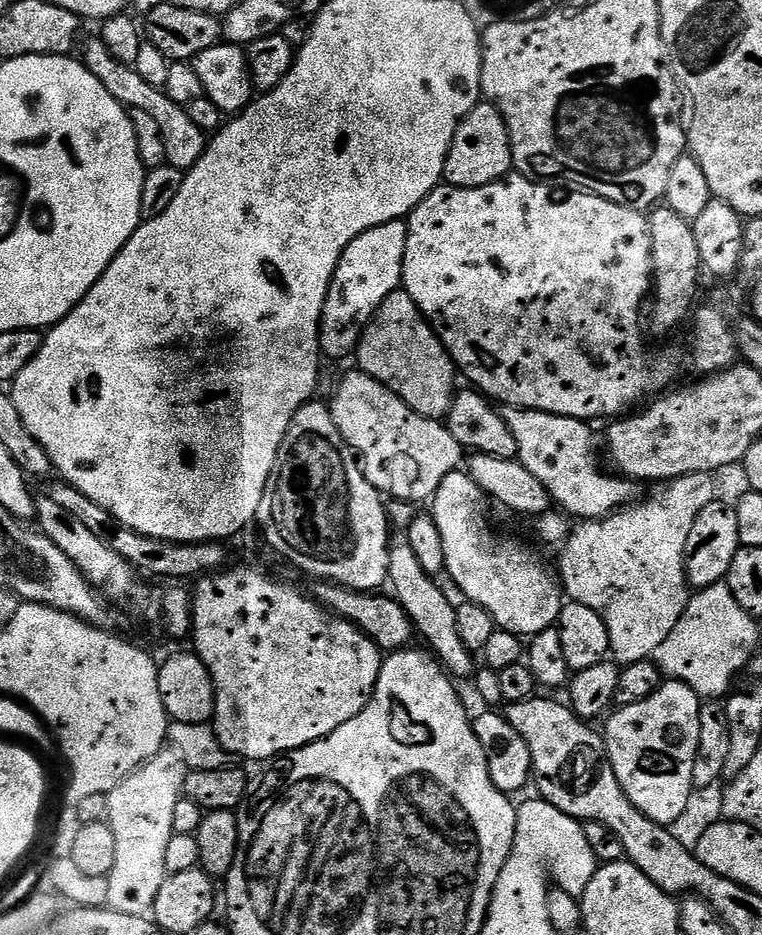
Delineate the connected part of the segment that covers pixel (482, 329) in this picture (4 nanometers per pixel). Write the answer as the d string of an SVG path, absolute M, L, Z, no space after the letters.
M509 174L502 180L477 188L455 188L453 184L441 183L413 212L408 213L406 223L408 237L404 255L403 291L414 298L425 320L436 329L436 335L444 343L444 349L451 356L452 363L463 375L464 372L468 375L468 380L472 383L469 385L475 386L485 397L493 401L501 400L501 405L504 406L533 408L575 420L597 422L596 420L607 421L609 418L629 415L649 398L664 390L659 388L666 387L675 378L676 364L672 360L664 360L652 368L648 352L644 349L644 336L640 333L640 307L643 306L644 299L646 304L654 284L652 239L648 229L648 216L641 209L618 206L591 192L565 190L560 186L527 180L519 174Z

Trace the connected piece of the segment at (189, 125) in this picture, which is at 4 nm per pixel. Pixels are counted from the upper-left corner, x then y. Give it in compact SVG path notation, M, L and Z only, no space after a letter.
M93 38L84 48L82 63L88 67L90 74L106 86L110 93L119 104L131 110L146 110L158 122L158 127L162 129L162 139L166 141L166 158L168 163L173 164L175 168L187 170L192 168L202 158L205 148L208 147L209 137L198 126L194 126L193 120L190 119L187 107L171 100L168 95L159 88L155 88L149 82L138 74L130 64L118 62L110 50L106 50L104 41L99 38Z

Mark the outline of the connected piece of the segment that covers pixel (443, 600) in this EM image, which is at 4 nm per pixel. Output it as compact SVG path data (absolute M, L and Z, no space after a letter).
M407 535L393 539L390 544L390 570L388 571L391 591L395 599L406 610L406 614L412 619L412 627L417 633L424 635L424 640L437 660L449 673L456 676L471 677L474 672L472 660L474 653L462 642L462 634L458 634L458 618L456 617L457 605L436 585L437 581L429 572L422 570L422 562L410 550Z

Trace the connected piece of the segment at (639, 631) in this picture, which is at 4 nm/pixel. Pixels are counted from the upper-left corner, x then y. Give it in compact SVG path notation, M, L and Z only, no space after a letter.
M706 472L686 474L685 476L680 476L677 480L669 480L663 486L657 487L660 489L648 501L645 499L643 502L637 502L629 507L621 508L619 512L605 516L602 520L585 520L577 523L569 531L567 540L564 541L559 549L559 552L561 552L558 579L563 591L566 593L567 599L582 606L590 606L590 610L594 610L600 615L608 631L608 647L611 659L615 660L617 664L627 666L629 664L637 664L643 660L653 659L658 646L669 637L670 632L674 630L674 626L678 625L678 620L682 618L683 612L686 611L690 597L690 585L688 576L684 573L684 551L686 550L686 542L690 538L690 530L694 527L694 518L698 518L698 514L702 514L702 510L706 510L706 506L710 506L710 502L714 502L718 498L716 484L712 480L715 479Z

